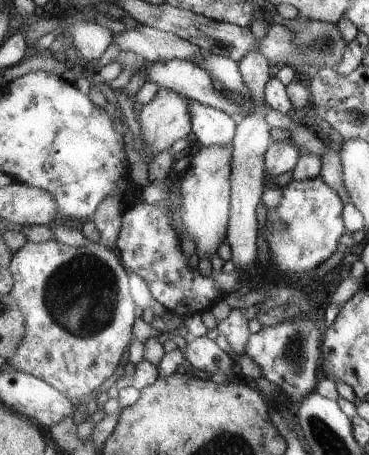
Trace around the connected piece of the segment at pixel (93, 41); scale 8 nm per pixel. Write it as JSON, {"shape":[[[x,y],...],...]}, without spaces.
{"shape":[[[73,19],[71,43],[85,65],[98,62],[104,52],[114,43],[114,35],[108,28],[102,28],[94,21]]]}

